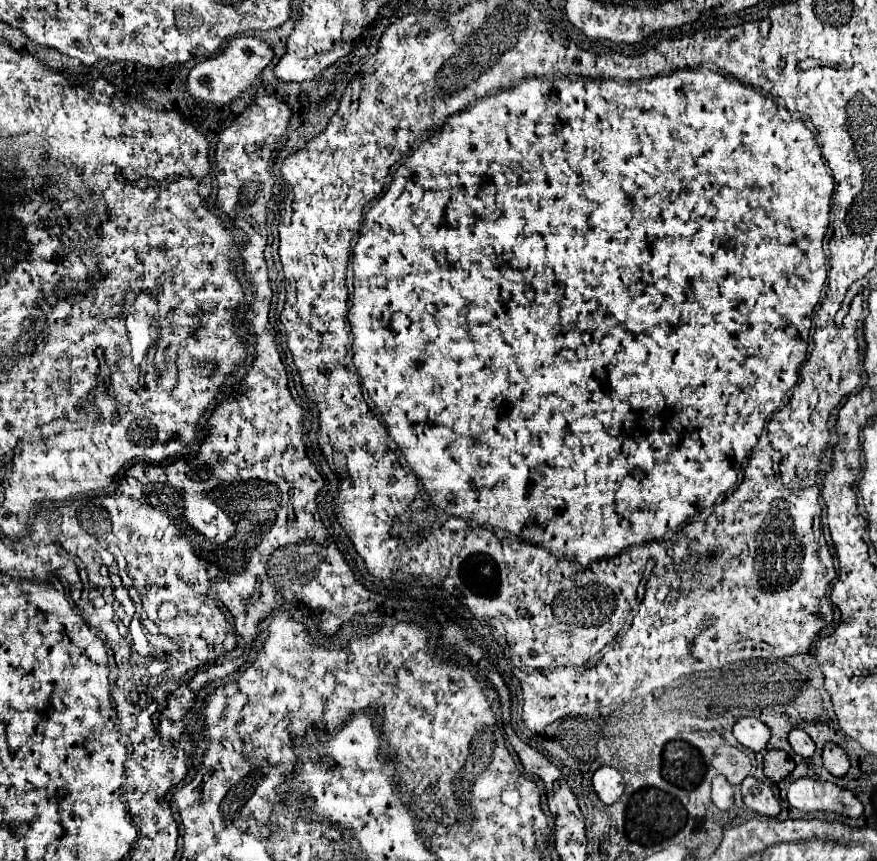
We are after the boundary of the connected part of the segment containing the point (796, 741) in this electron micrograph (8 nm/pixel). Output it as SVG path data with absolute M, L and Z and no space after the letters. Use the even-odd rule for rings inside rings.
M791 730L791 734L789 734L789 744L791 744L791 748L793 748L799 756L803 756L803 758L811 758L813 752L815 752L813 740L811 740L811 738L807 736L807 732L803 732L803 730Z

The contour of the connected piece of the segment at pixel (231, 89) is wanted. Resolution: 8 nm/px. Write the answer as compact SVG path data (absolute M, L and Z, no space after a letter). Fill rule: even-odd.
M239 36L229 42L225 52L221 52L215 58L209 58L201 64L197 64L187 78L187 88L195 98L201 98L205 102L213 104L229 104L231 100L239 98L241 92L251 88L255 84L255 78L265 70L265 66L273 60L273 50L269 44L265 44L259 38L251 36Z

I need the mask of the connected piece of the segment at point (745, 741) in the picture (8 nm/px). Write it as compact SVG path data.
M741 718L735 726L733 726L733 734L735 738L749 750L753 752L761 752L765 750L769 738L771 738L771 730L759 722L757 718Z

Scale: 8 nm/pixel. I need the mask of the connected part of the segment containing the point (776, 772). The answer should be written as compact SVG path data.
M771 750L765 754L765 776L773 782L785 780L795 768L795 762L791 756L783 750Z

